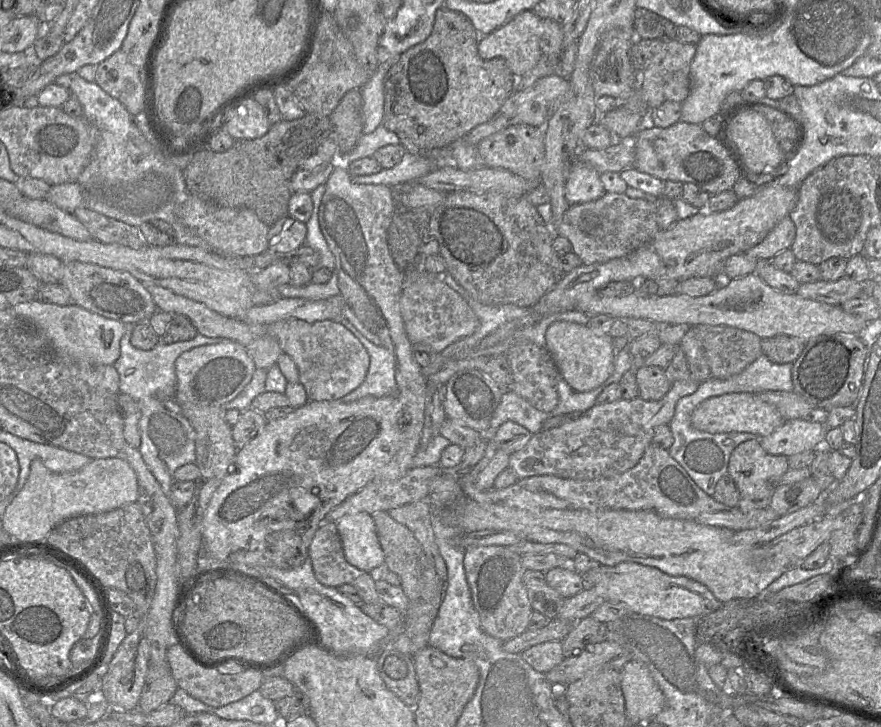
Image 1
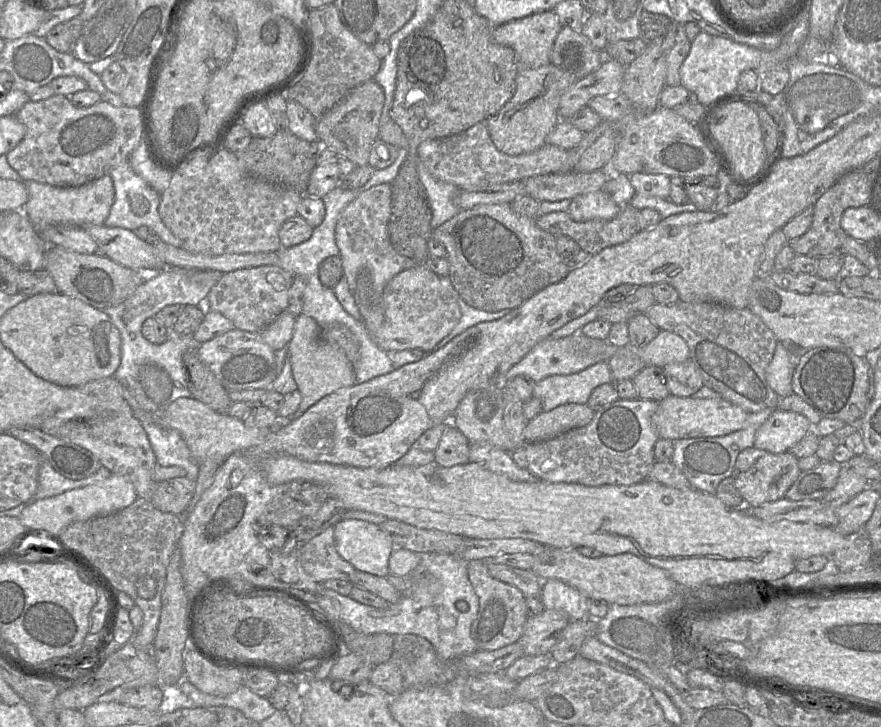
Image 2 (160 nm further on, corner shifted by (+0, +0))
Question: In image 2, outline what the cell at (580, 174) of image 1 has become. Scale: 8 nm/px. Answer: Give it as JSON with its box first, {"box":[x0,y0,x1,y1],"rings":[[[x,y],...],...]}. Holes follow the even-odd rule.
{"box":[568,190,620,222],"rings":[[[599,190],[571,199],[568,213],[574,221],[585,222],[594,219],[611,220],[620,210],[620,205],[613,202],[603,190]]]}

